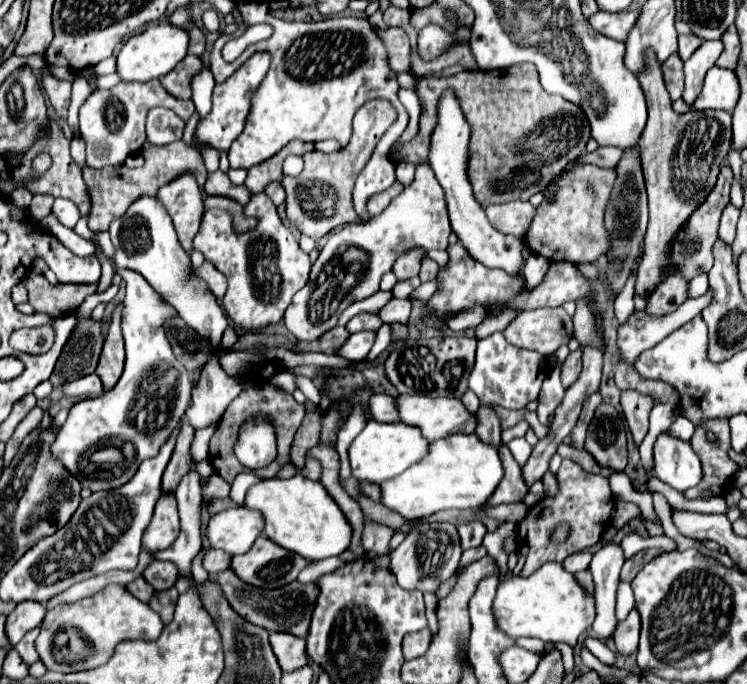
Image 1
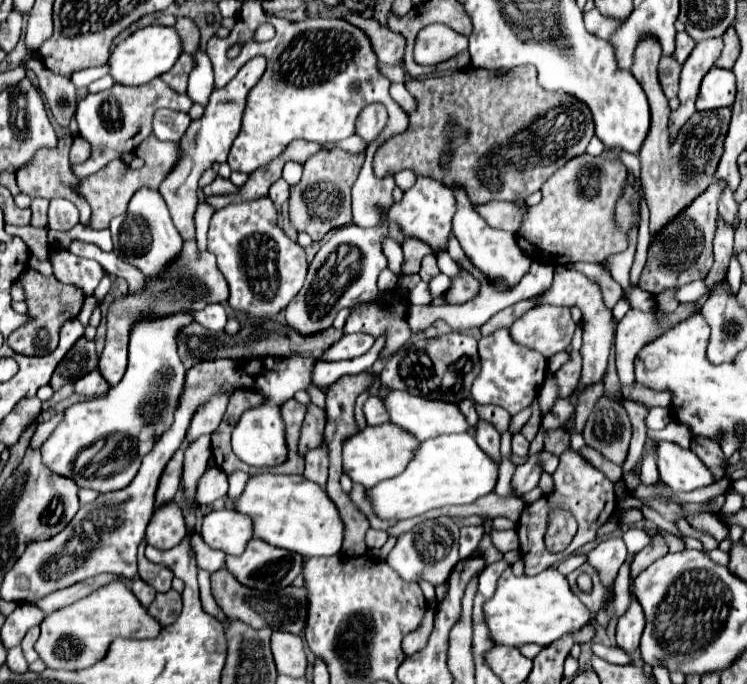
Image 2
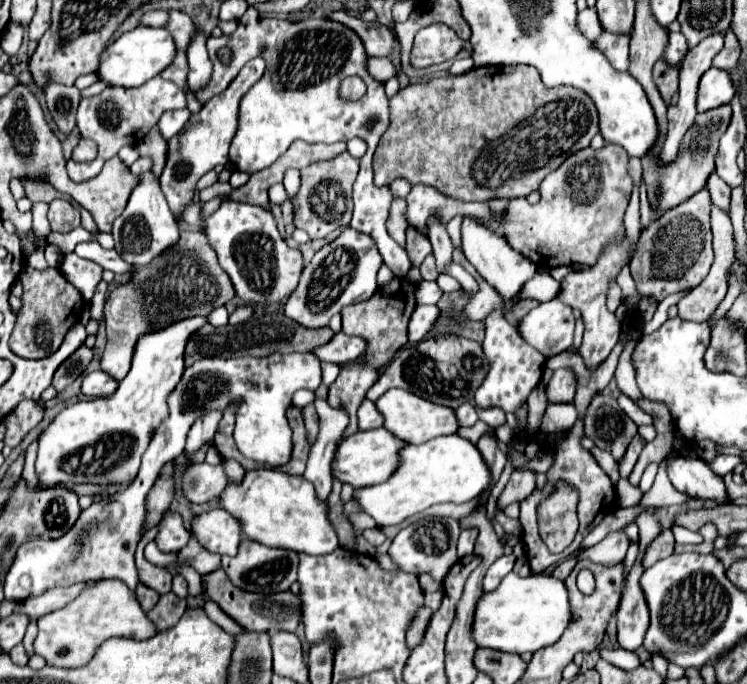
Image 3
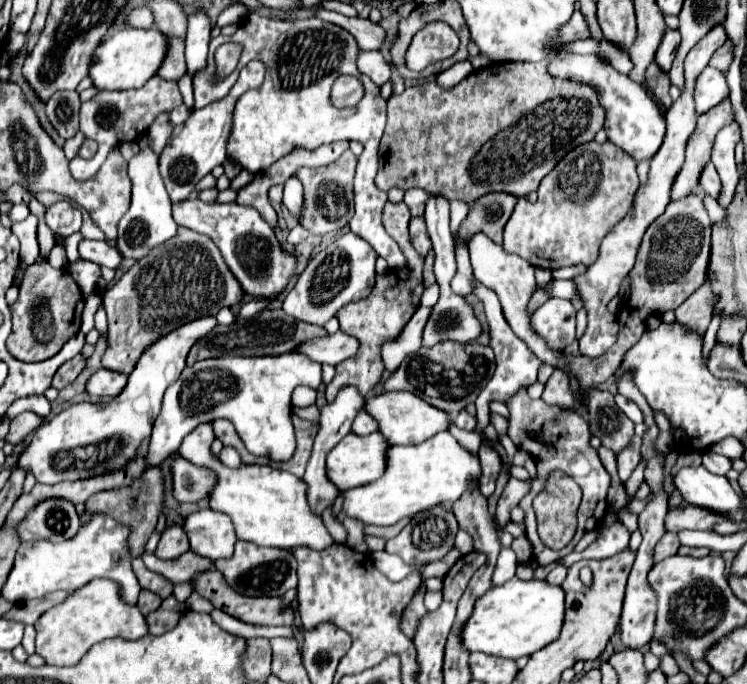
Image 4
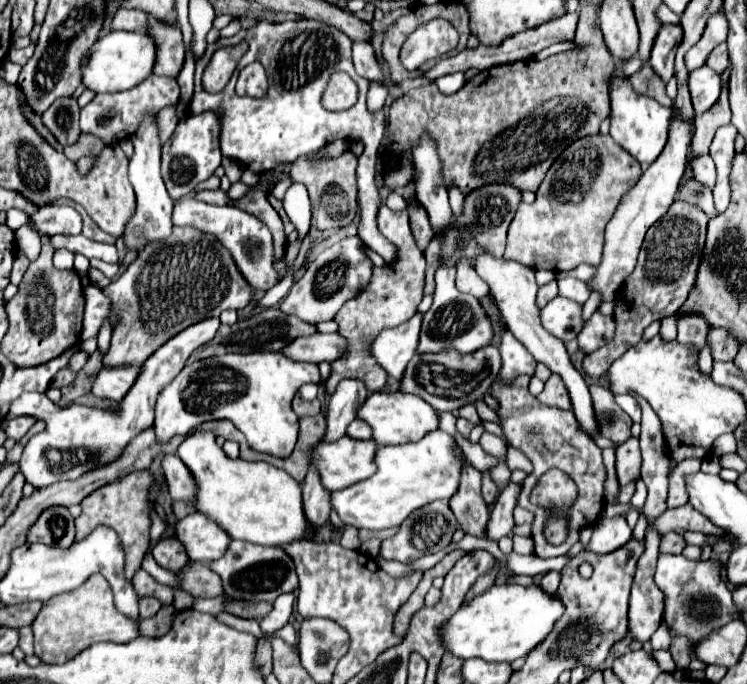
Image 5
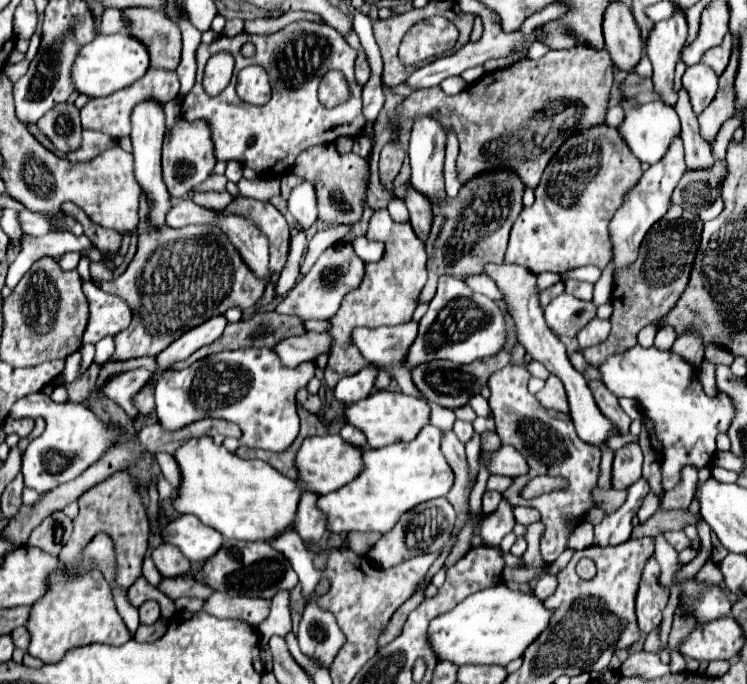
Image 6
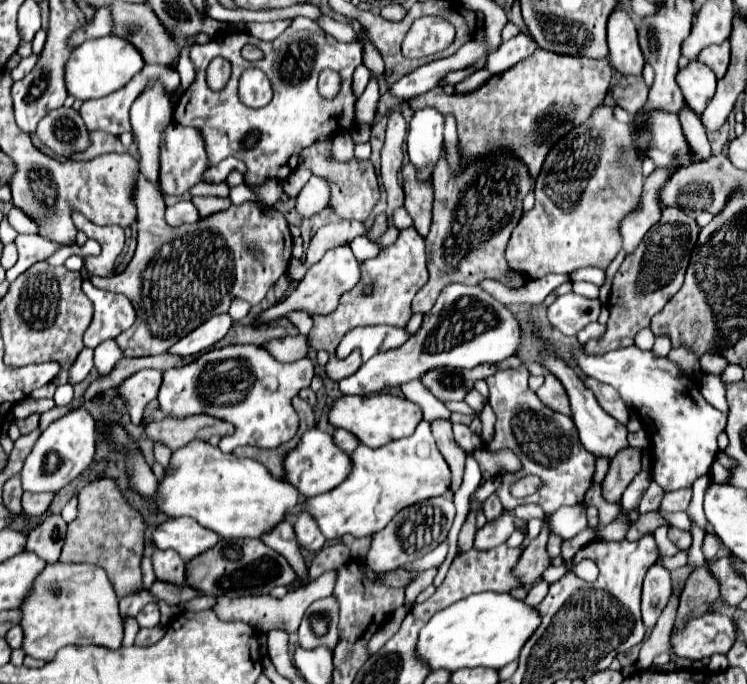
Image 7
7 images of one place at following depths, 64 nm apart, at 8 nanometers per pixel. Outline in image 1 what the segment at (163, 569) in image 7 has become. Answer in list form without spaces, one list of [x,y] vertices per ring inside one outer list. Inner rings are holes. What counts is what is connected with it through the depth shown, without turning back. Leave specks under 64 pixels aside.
[[[164,494],[158,500],[152,522],[148,524],[142,536],[142,548],[148,552],[166,550],[174,544],[178,534],[180,534],[180,518],[176,508],[176,498],[174,494]]]

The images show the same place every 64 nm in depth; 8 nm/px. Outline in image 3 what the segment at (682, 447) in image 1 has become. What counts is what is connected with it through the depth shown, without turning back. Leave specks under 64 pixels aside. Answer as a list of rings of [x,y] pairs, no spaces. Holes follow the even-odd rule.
[[[678,456],[668,464],[668,476],[674,488],[688,498],[712,500],[716,504],[730,504],[722,476],[714,474],[704,460],[686,460]]]

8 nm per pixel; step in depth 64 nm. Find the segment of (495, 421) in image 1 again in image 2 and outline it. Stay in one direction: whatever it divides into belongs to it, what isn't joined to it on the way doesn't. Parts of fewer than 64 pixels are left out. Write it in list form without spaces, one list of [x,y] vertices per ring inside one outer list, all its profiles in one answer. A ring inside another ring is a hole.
[[[478,420],[476,436],[474,438],[476,438],[476,442],[480,444],[480,448],[488,456],[492,456],[494,460],[498,460],[498,464],[502,462],[502,456],[500,456],[500,434],[498,434],[498,430],[492,424],[488,424],[484,420]]]

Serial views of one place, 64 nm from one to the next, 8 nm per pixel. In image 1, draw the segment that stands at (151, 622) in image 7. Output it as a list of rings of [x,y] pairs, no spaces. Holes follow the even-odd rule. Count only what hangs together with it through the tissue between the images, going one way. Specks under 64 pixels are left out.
[[[138,576],[134,582],[130,582],[128,586],[126,586],[138,600],[142,600],[142,602],[150,602],[150,598],[152,598],[152,594],[154,594],[154,588],[142,578],[142,576]]]

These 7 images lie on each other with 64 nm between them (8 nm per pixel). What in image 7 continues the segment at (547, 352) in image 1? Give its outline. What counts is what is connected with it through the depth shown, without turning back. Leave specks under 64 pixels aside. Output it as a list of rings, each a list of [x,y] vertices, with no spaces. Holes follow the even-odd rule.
[[[574,292],[558,296],[552,306],[548,306],[548,320],[566,336],[576,336],[586,324],[596,322],[600,314],[600,300],[590,300]]]

